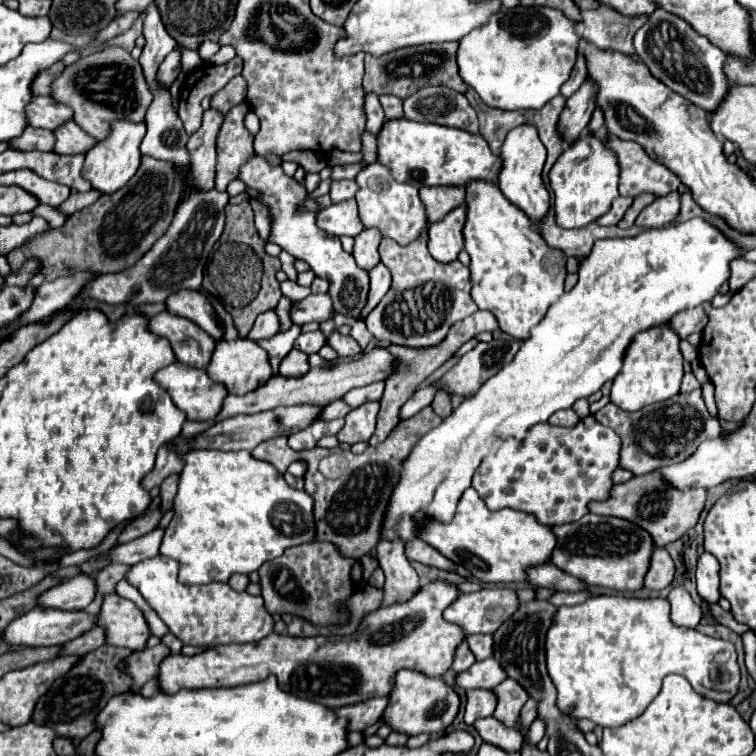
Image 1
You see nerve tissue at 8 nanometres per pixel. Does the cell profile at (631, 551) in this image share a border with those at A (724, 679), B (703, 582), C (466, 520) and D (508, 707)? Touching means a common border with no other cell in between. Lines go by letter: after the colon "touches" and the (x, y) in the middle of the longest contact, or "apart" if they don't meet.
A: touches (619, 593)
B: apart
C: touches (554, 544)
D: apart

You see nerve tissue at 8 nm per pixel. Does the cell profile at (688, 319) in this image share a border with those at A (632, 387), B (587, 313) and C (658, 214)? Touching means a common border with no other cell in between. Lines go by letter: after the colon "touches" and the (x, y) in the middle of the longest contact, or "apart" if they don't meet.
A: touches (673, 332)
B: touches (683, 311)
C: apart

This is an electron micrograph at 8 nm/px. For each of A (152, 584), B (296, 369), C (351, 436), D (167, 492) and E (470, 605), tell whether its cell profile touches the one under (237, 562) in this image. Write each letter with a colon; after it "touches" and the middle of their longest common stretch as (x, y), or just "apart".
A: touches (178, 571)
B: apart
C: apart
D: touches (176, 492)
E: apart

